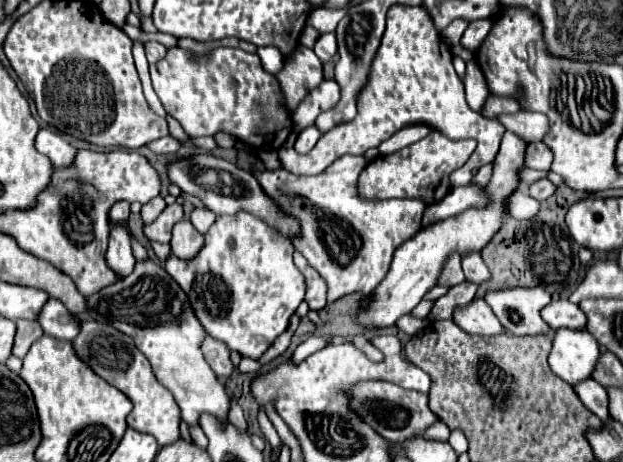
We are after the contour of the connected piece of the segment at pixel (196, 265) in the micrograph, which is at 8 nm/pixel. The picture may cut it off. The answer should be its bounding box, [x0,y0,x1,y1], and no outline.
[165,211,305,359]

